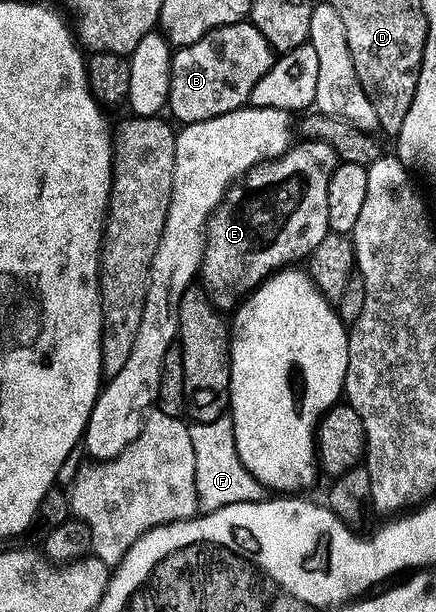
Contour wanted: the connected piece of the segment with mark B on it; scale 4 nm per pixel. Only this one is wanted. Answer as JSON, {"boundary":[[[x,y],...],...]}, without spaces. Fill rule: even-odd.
{"boundary":[[[251,22],[230,24],[202,36],[198,44],[179,47],[172,55],[172,83],[167,109],[184,126],[202,124],[245,109],[254,88],[275,65],[276,53]]]}

